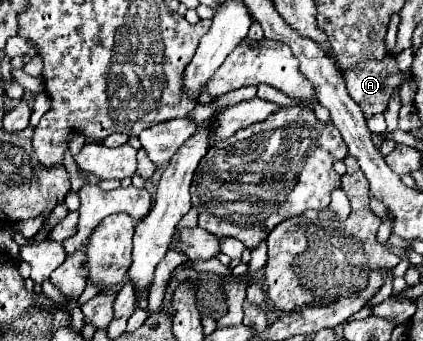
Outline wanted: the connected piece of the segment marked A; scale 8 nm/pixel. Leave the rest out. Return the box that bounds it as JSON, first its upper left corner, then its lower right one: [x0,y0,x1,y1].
[340,55,404,119]

